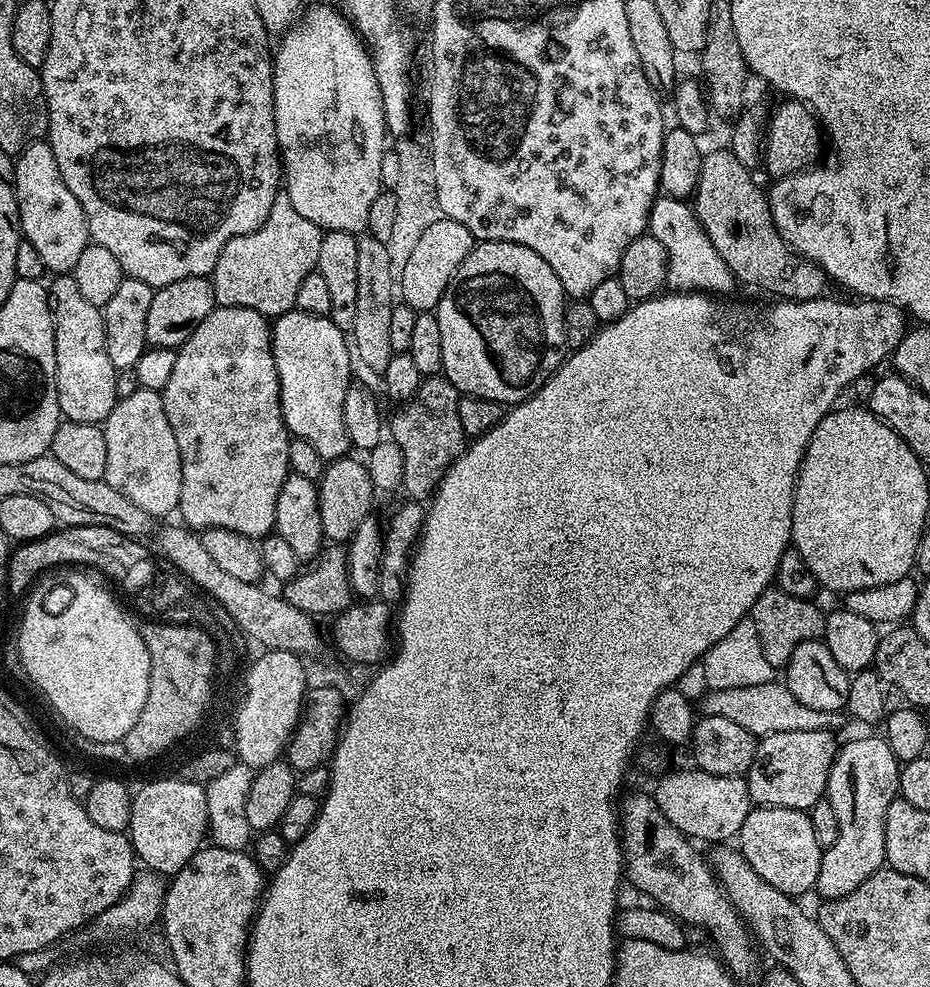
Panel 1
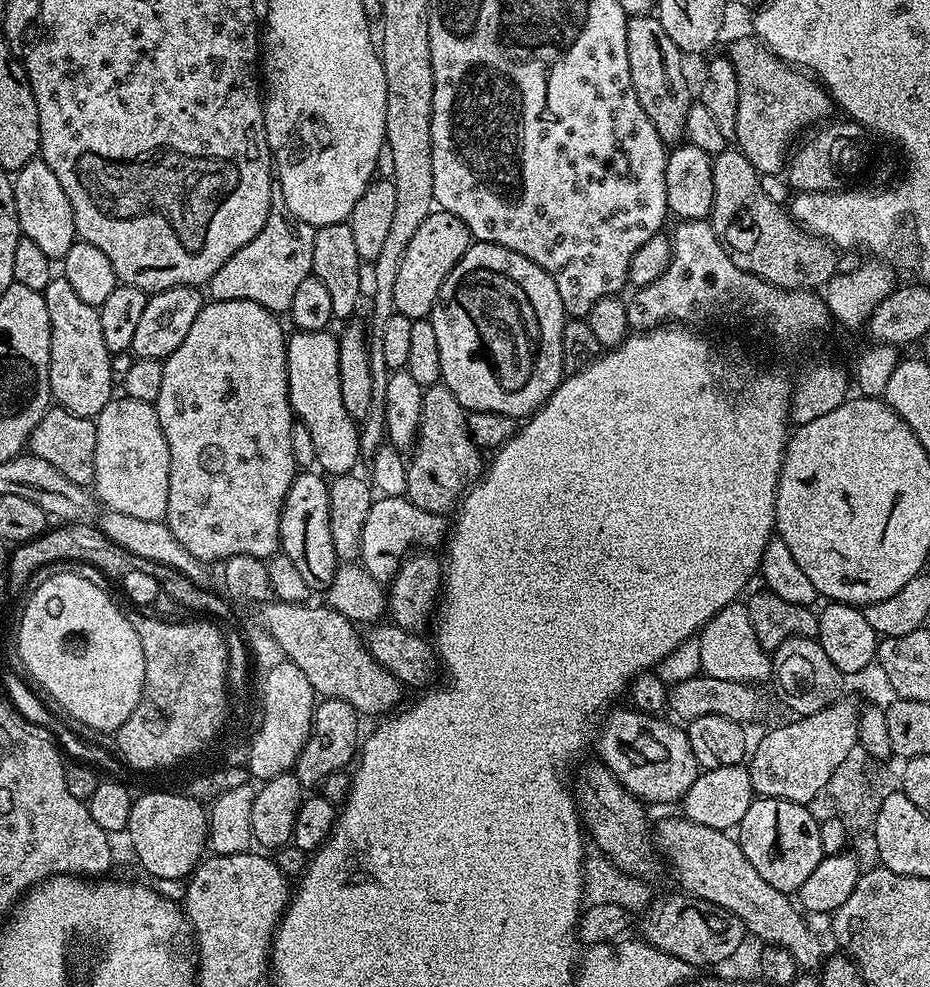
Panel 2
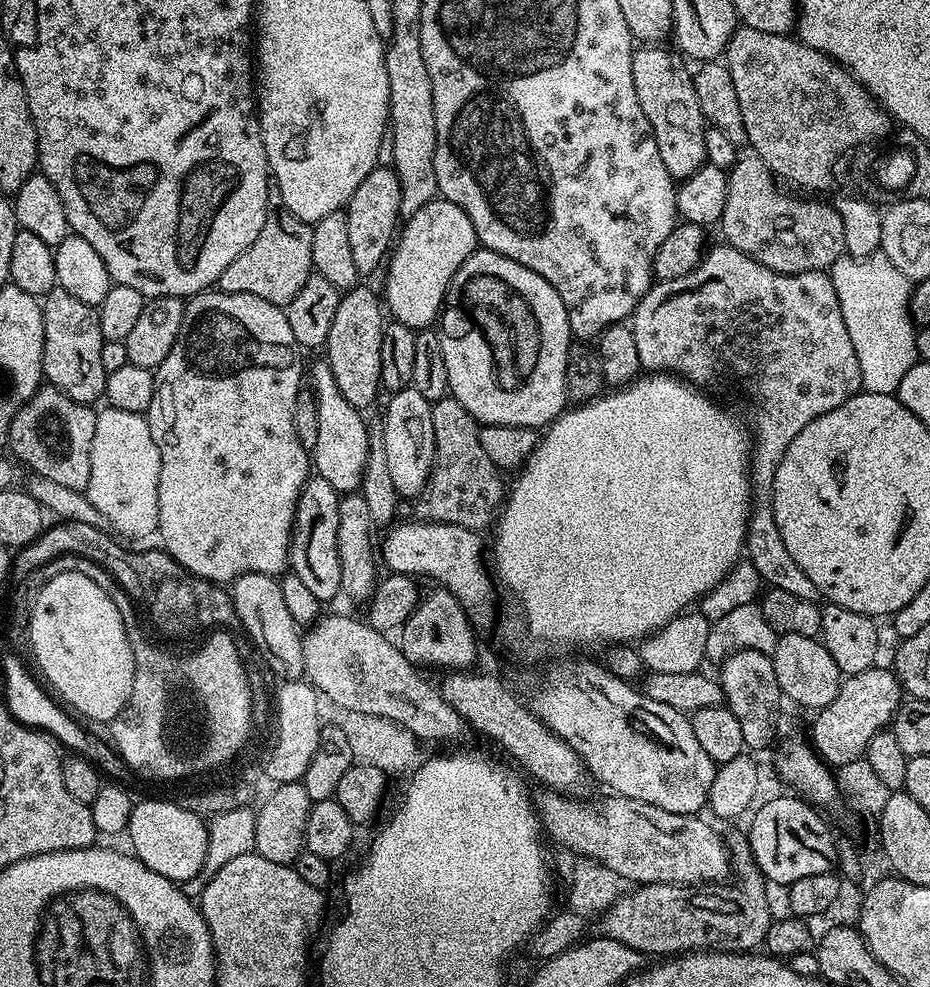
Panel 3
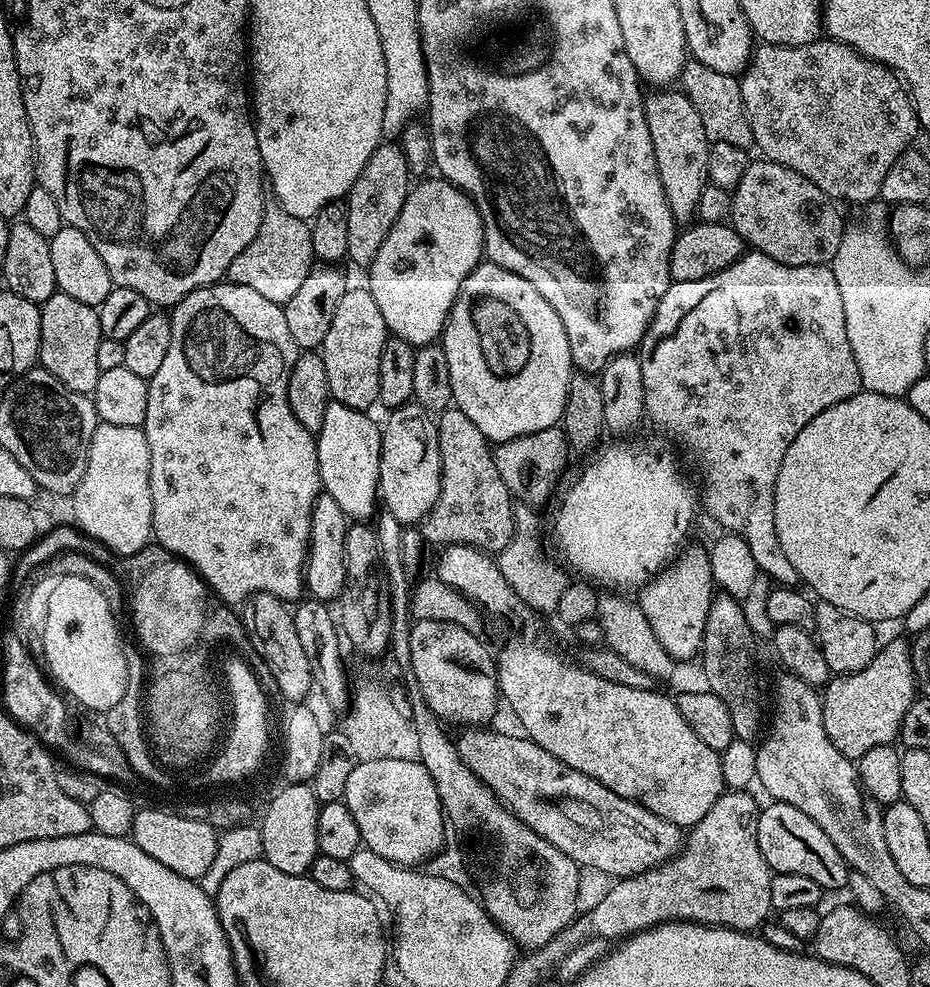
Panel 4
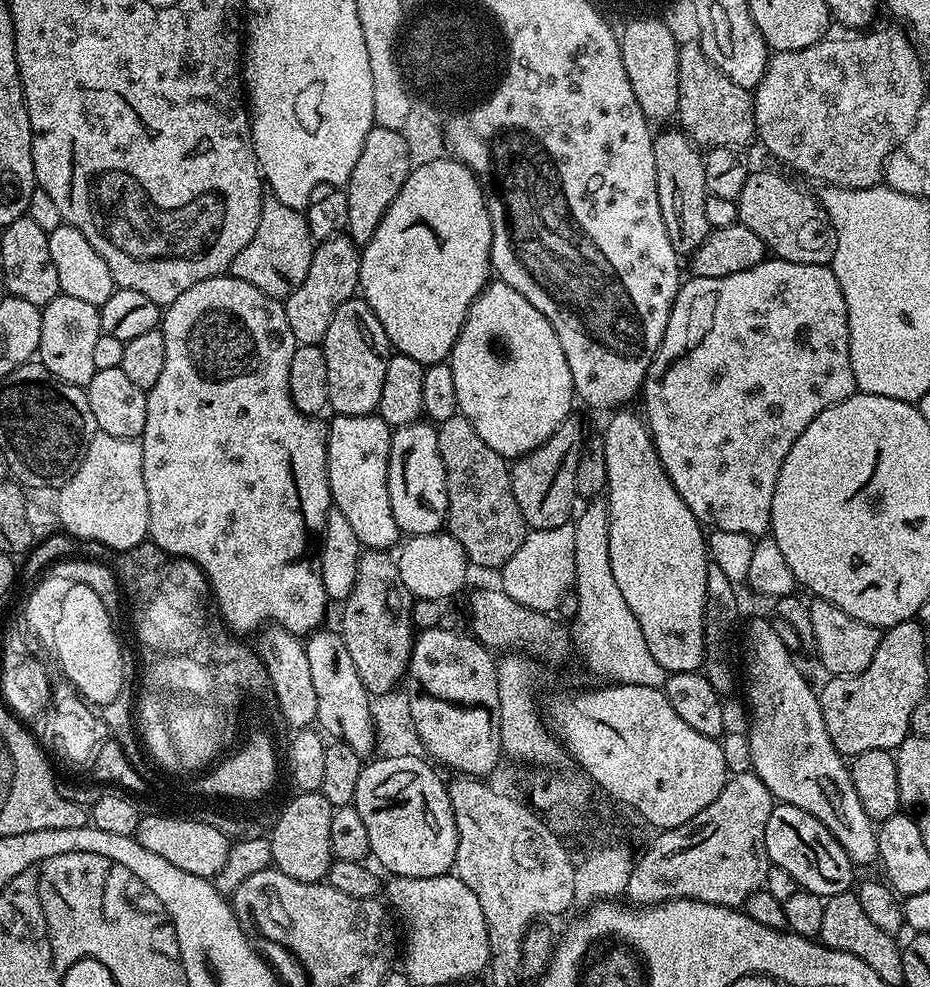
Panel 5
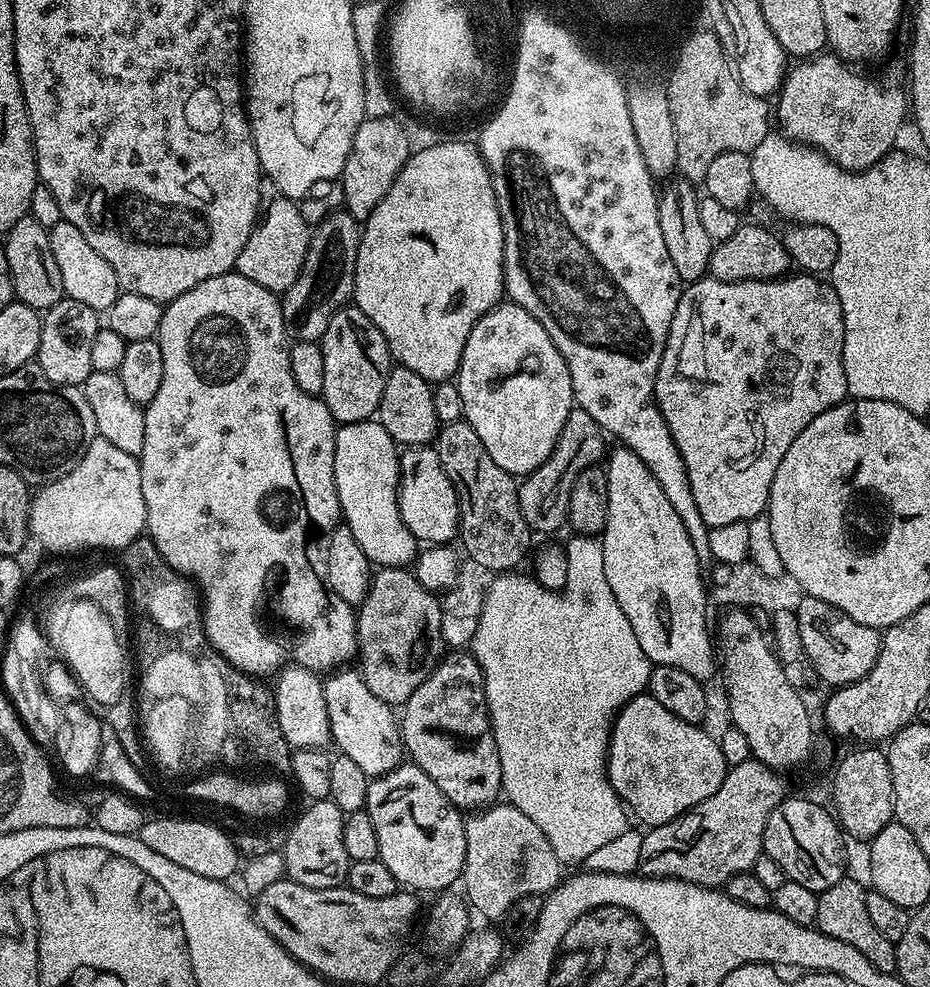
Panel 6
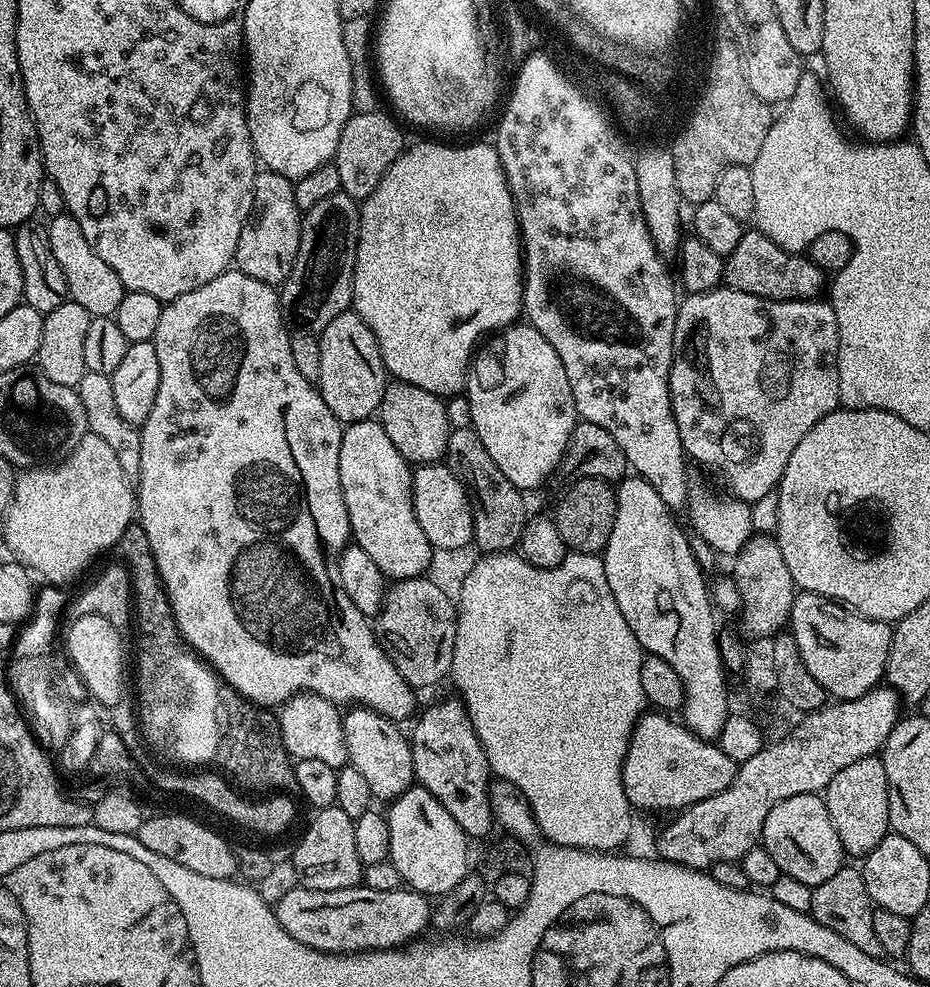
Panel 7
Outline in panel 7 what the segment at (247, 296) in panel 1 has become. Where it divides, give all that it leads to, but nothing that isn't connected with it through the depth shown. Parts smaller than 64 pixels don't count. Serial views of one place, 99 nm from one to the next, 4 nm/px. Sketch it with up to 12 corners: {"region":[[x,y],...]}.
{"region":[[257,171],[235,267],[283,286],[298,258],[295,183]]}

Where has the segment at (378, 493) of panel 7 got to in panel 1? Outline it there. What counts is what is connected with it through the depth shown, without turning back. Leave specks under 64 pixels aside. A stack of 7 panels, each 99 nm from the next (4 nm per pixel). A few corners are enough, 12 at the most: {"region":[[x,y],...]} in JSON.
{"region":[[330,317],[271,325],[284,424],[325,462],[349,455],[349,341]]}

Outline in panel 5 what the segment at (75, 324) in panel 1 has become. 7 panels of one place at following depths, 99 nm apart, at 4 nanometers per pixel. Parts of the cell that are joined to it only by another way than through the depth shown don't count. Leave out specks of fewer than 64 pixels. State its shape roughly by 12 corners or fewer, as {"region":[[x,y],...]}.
{"region":[[63,294],[44,305],[38,360],[87,386],[100,309]]}

